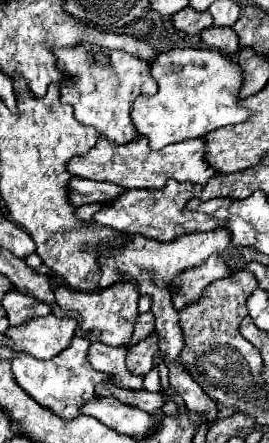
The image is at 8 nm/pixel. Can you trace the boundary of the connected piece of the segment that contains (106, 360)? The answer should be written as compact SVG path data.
M99 331L93 333L85 333L83 335L89 337L91 341L91 353L89 353L89 361L97 371L103 371L107 375L111 375L115 379L117 387L123 389L143 389L143 377L139 375L131 375L131 371L127 371L125 367L125 347L107 347L99 341Z

